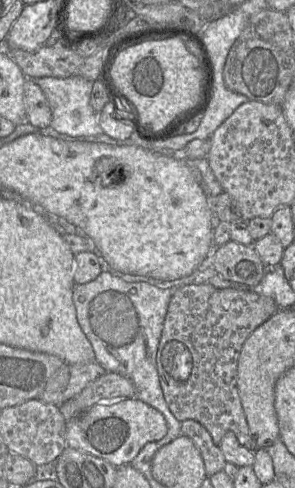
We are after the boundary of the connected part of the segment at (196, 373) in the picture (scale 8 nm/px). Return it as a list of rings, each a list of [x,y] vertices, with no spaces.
[[[209,283],[184,285],[174,291],[163,324],[156,363],[165,401],[178,421],[199,422],[217,446],[224,434],[232,431],[245,448],[253,453],[259,449],[250,434],[238,392],[238,359],[246,339],[278,310],[278,305],[270,297],[252,291],[216,288]]]

